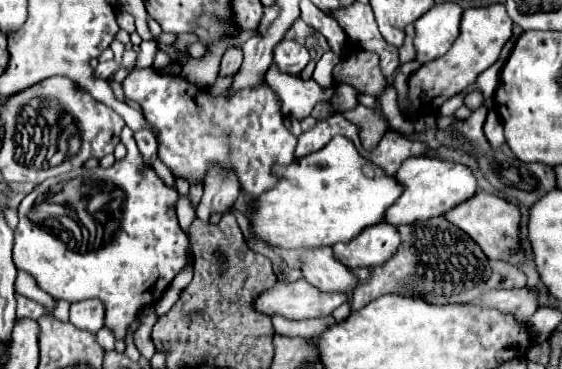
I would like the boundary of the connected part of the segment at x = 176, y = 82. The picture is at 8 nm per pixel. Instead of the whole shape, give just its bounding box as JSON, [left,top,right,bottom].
[121,66,297,198]

